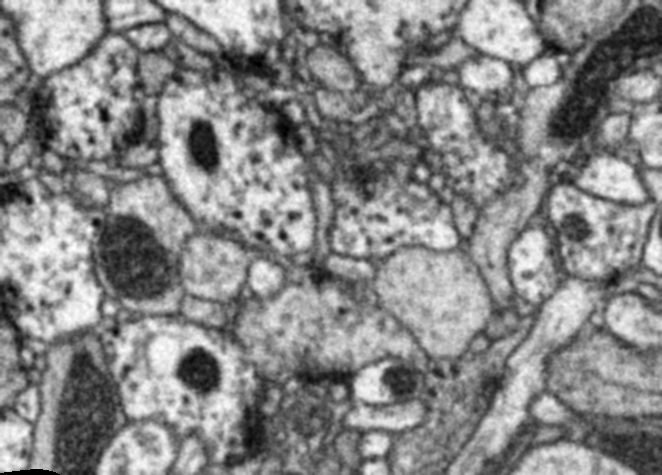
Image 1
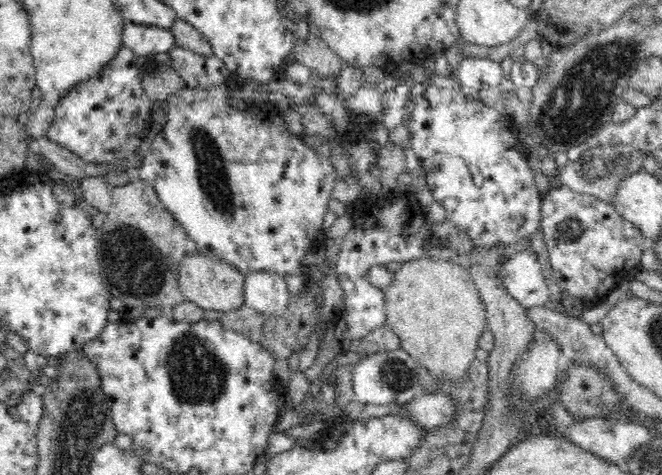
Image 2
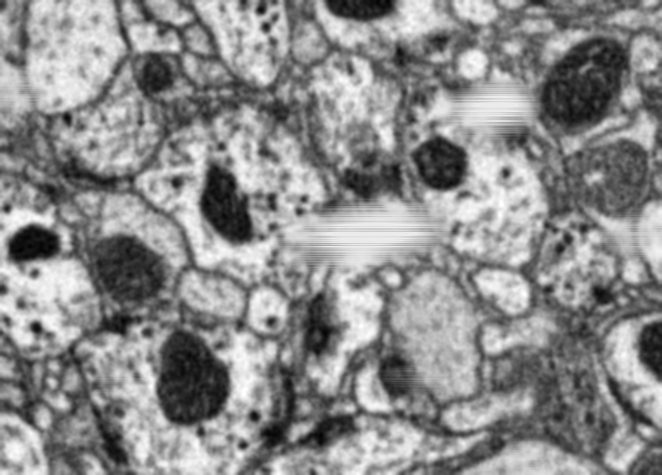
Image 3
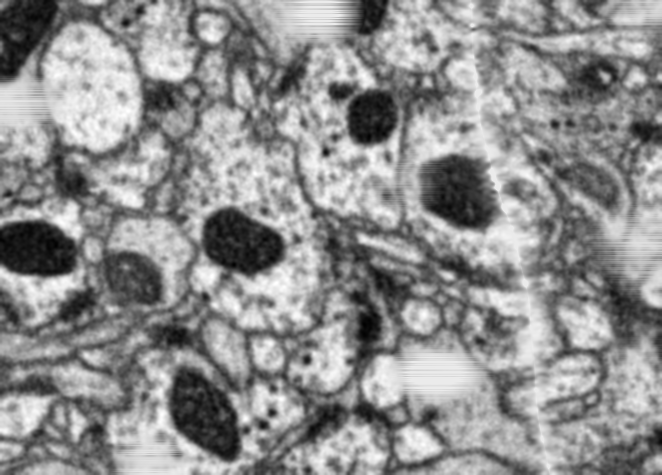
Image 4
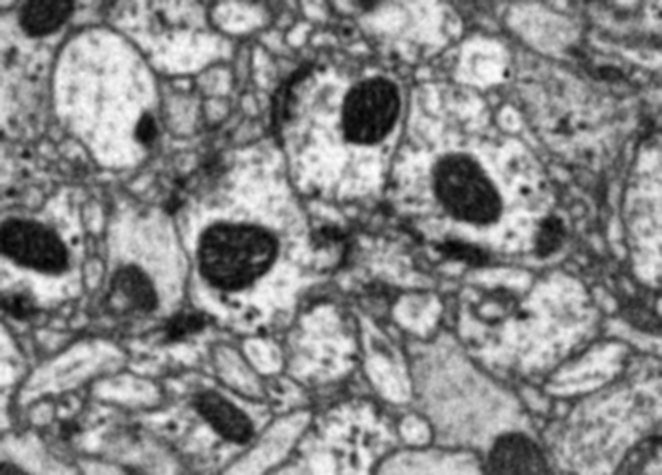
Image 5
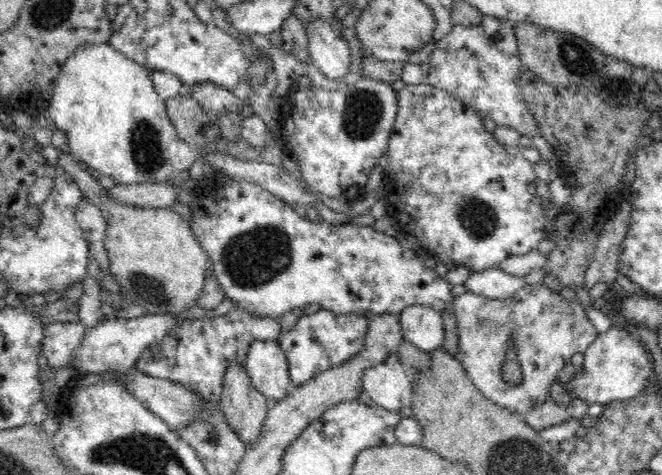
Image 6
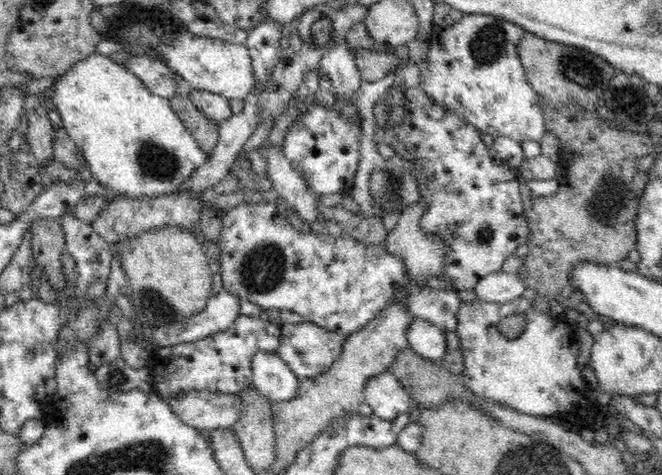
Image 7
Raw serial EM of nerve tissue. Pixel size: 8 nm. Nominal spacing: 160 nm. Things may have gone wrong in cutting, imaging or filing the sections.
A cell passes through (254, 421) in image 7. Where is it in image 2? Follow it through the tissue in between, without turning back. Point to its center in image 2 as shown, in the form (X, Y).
(209, 283)

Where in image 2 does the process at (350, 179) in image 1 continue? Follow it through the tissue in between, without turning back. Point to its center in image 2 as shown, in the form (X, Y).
(393, 228)

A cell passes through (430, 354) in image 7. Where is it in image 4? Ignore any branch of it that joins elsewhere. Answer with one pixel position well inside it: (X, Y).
(420, 316)

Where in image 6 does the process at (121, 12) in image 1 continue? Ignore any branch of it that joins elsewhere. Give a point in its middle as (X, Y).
(264, 14)

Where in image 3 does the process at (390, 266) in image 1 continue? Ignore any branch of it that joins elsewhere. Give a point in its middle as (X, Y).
(436, 322)

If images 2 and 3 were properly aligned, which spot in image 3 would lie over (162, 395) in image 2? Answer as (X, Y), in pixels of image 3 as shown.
(161, 401)

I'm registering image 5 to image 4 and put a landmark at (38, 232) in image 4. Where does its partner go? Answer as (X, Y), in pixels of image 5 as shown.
(40, 227)

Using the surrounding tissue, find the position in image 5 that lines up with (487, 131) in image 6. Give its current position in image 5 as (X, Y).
(488, 127)

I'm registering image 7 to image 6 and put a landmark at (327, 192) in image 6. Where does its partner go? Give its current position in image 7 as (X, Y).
(332, 190)

